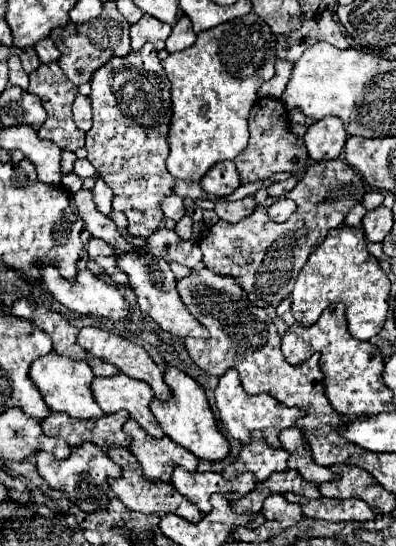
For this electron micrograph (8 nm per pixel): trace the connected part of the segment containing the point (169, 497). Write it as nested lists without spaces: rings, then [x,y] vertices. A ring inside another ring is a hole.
[[[113,446],[113,448],[105,450],[105,452],[107,452],[109,458],[111,458],[115,464],[119,464],[121,470],[123,470],[121,478],[111,480],[109,486],[111,486],[111,490],[115,492],[115,496],[117,496],[129,510],[143,512],[143,514],[157,514],[157,516],[177,514],[177,516],[181,516],[181,518],[185,518],[185,520],[189,520],[189,522],[193,522],[193,524],[195,524],[195,522],[201,522],[203,512],[201,512],[195,504],[187,502],[187,498],[183,498],[171,484],[167,484],[167,482],[155,482],[155,480],[145,478],[143,470],[141,470],[141,466],[139,466],[139,462],[137,462],[137,458],[135,458],[127,448],[117,448],[117,446]]]

